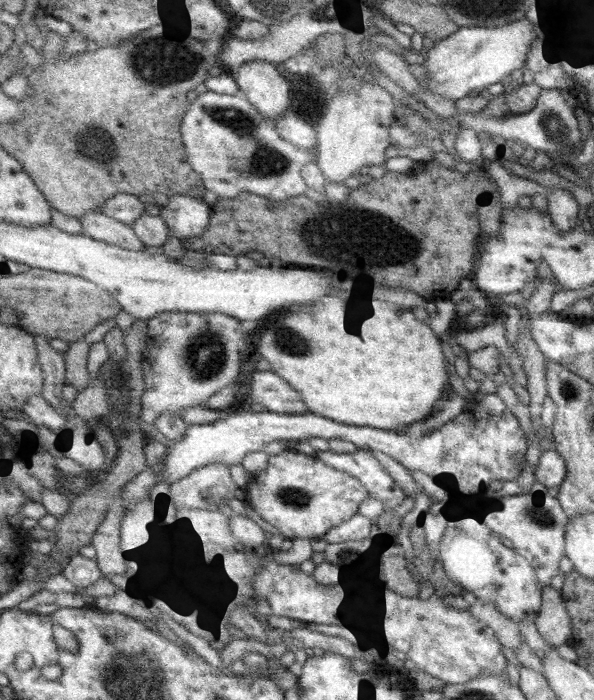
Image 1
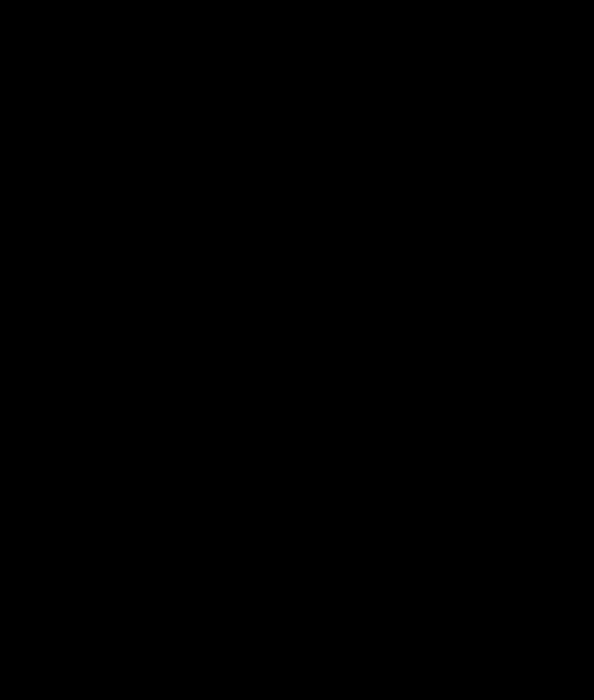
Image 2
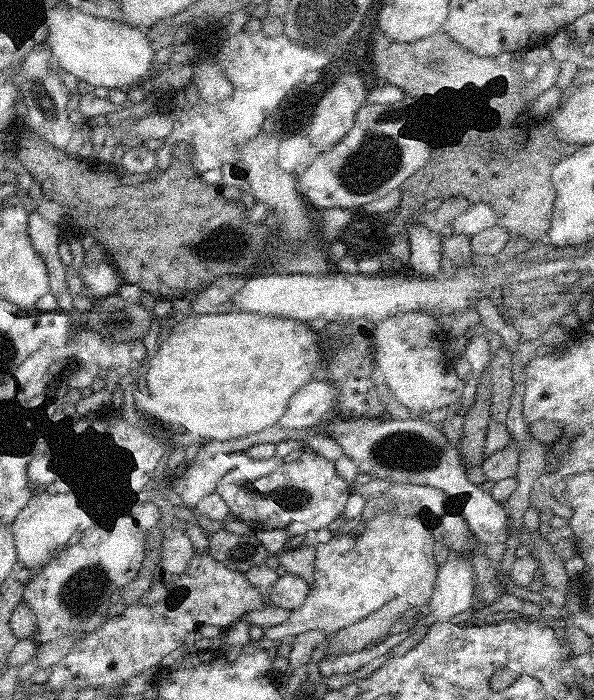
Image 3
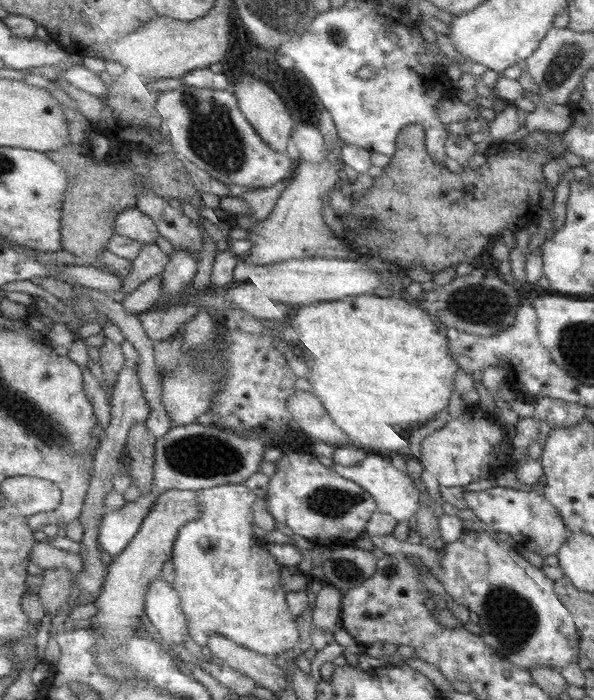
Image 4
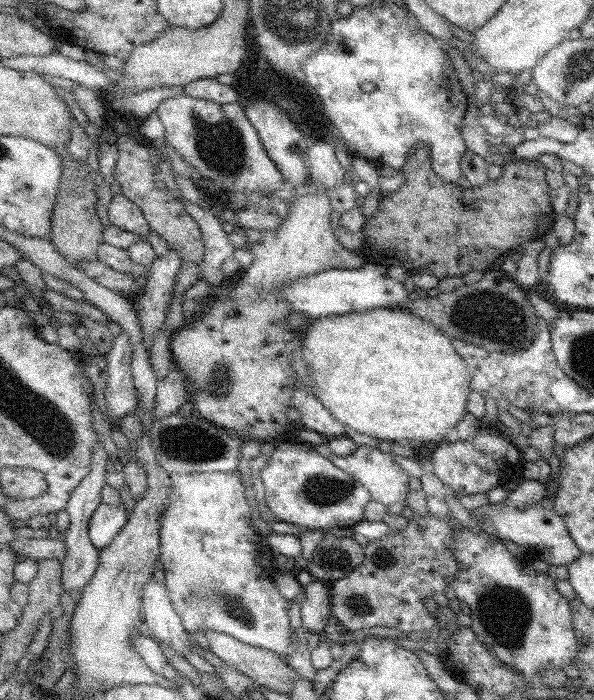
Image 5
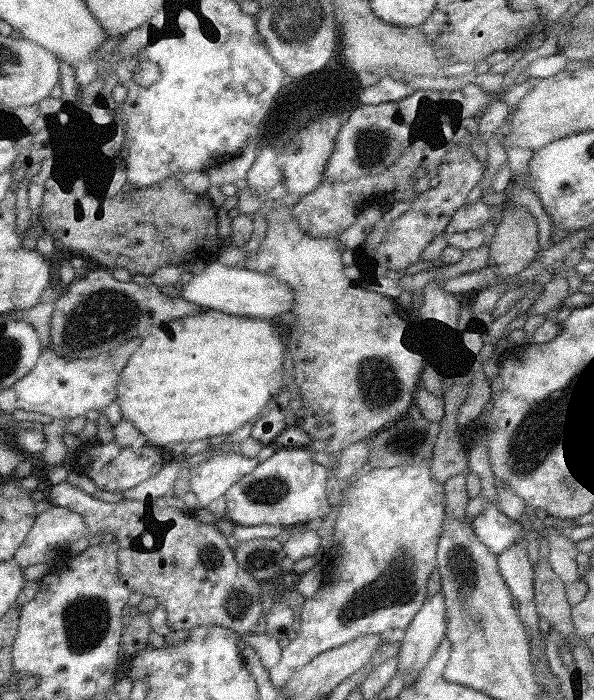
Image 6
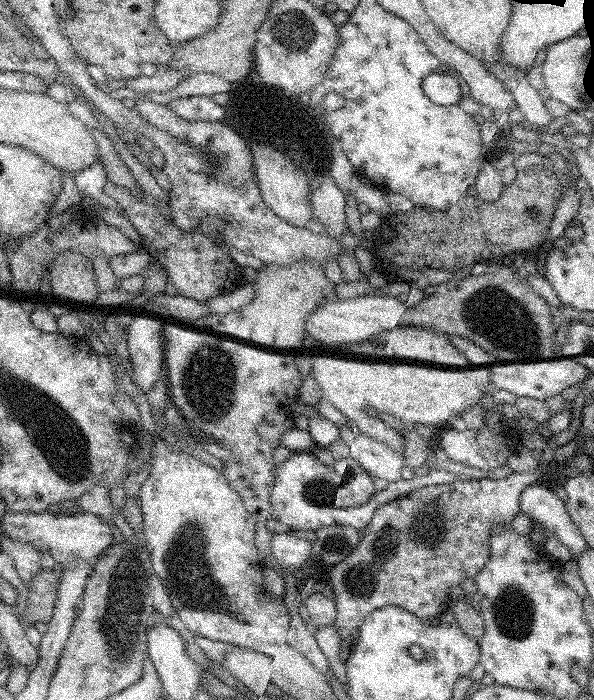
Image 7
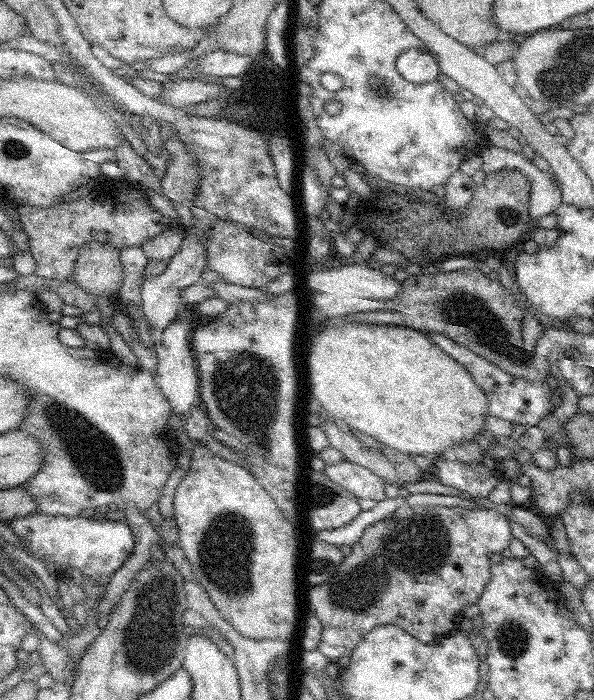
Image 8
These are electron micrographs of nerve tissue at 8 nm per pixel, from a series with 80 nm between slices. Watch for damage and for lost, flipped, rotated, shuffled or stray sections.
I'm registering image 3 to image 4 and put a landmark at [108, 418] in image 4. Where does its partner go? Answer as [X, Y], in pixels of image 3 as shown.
[504, 413]

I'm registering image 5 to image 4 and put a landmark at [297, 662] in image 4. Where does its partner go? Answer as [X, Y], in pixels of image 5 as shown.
[288, 651]

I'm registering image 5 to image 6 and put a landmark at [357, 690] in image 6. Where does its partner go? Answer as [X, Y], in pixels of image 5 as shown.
[236, 690]

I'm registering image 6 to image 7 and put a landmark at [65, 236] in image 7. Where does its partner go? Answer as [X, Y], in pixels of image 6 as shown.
[523, 213]

